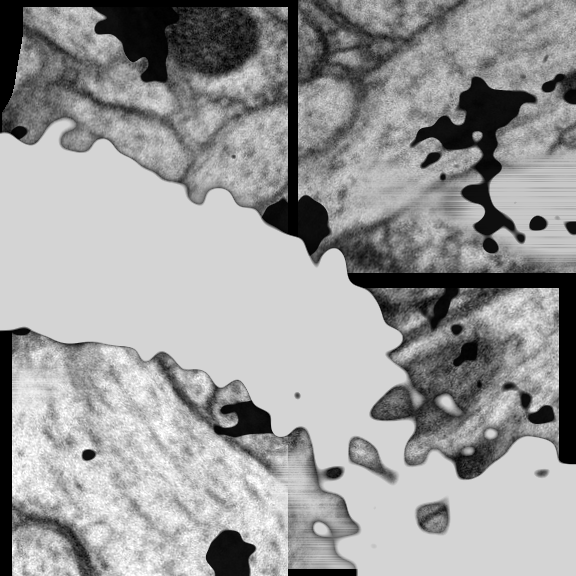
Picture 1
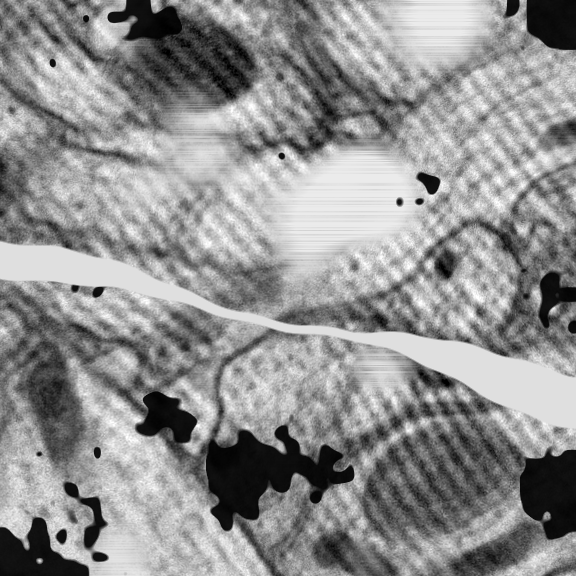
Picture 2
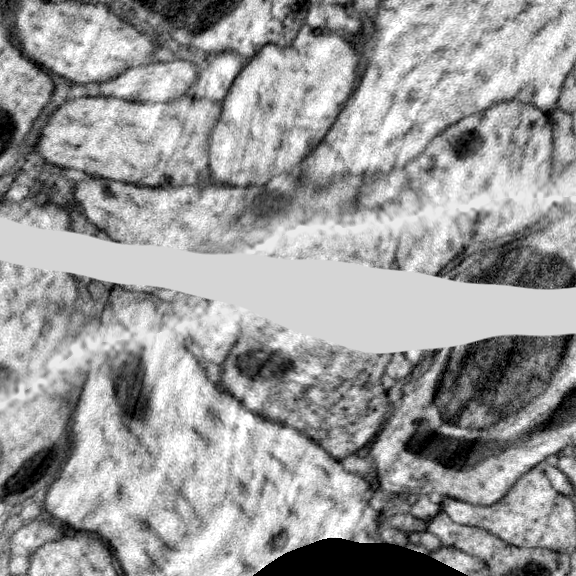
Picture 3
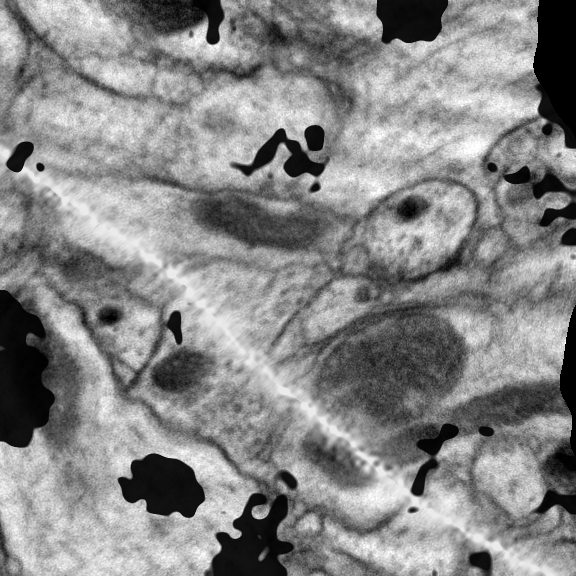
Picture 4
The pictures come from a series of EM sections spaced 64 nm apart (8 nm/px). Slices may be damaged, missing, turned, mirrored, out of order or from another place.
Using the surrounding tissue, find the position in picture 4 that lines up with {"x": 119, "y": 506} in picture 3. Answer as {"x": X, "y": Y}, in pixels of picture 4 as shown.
{"x": 6, "y": 480}

